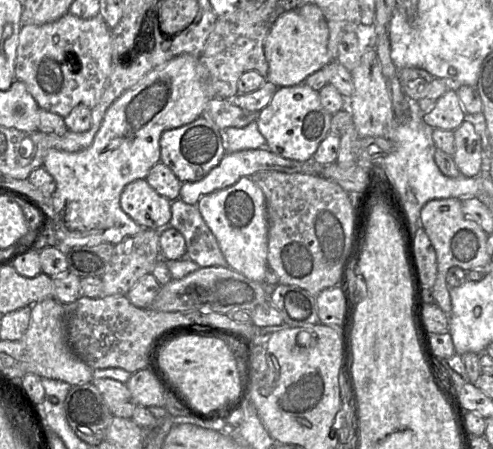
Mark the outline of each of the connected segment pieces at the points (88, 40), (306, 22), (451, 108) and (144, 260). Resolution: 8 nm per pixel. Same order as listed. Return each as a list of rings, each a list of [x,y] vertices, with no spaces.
[[[67,13],[47,24],[24,24],[21,28],[17,48],[15,77],[22,81],[40,109],[65,118],[72,109],[84,104],[94,108],[101,99],[111,73],[112,29],[101,16],[90,19]]]
[[[305,4],[281,14],[264,43],[264,55],[268,63],[266,81],[277,87],[291,87],[302,84],[305,79],[320,70],[332,59],[328,52],[329,30],[322,10],[315,4]]]
[[[453,88],[448,89],[424,115],[424,122],[433,129],[455,131],[464,122],[465,110]]]
[[[143,229],[114,245],[102,276],[104,296],[127,295],[144,275],[150,274],[160,258],[160,230]]]

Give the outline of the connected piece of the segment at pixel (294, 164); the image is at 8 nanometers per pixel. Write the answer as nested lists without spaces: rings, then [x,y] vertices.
[[[269,149],[242,150],[233,153],[225,153],[219,164],[202,179],[199,181],[182,183],[179,199],[187,204],[197,204],[204,195],[230,187],[241,177],[251,177],[260,171],[320,175],[320,168],[323,166],[324,165],[315,162],[313,159],[307,161],[290,160],[271,152]]]

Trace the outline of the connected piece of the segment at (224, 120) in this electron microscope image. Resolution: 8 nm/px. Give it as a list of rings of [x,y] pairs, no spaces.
[[[212,98],[202,116],[208,117],[220,130],[228,127],[243,128],[257,120],[258,113],[250,112],[232,104],[227,99]]]

